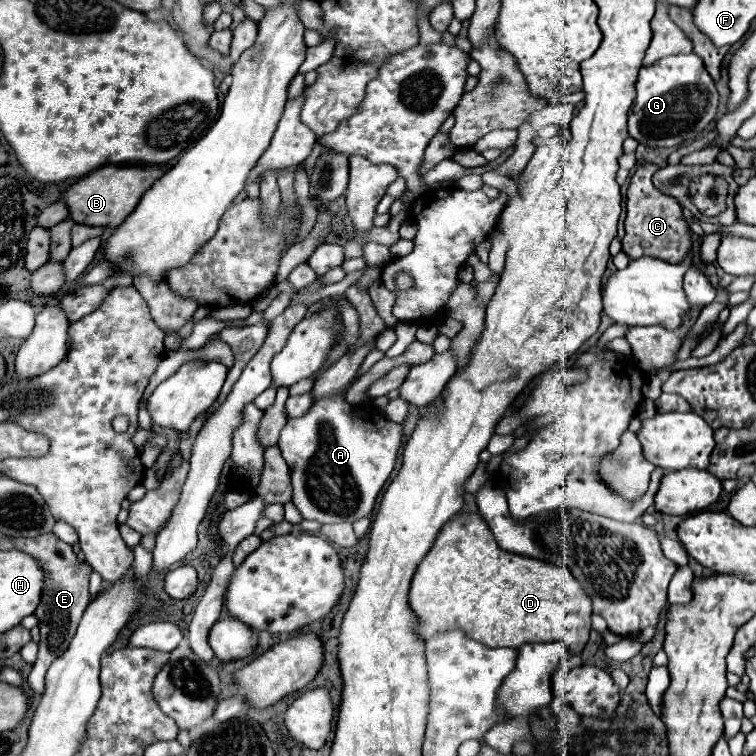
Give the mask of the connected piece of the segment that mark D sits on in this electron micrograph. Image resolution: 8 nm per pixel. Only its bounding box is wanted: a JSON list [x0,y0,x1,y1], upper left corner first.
[408,514,592,656]

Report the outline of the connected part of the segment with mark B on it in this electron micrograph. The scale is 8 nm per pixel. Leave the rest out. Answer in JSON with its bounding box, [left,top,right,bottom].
[62,166,166,226]

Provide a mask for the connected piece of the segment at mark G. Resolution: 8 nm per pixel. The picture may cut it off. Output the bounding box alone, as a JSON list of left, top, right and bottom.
[628,54,718,148]

